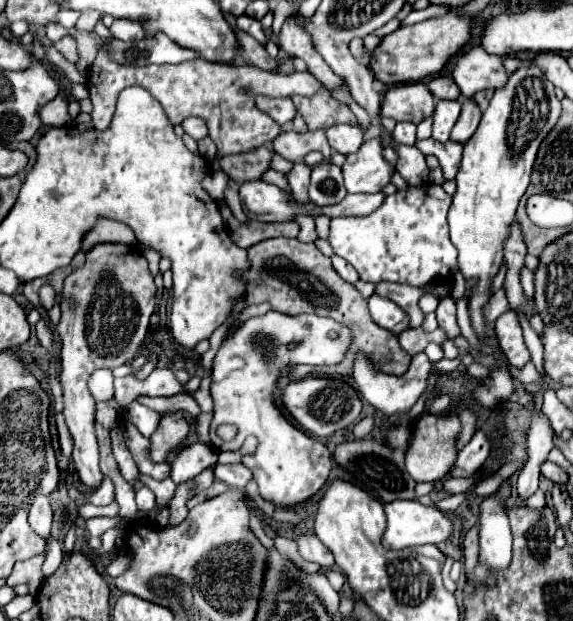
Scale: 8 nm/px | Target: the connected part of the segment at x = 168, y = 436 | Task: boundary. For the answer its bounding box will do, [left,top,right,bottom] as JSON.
[151,413,189,461]

